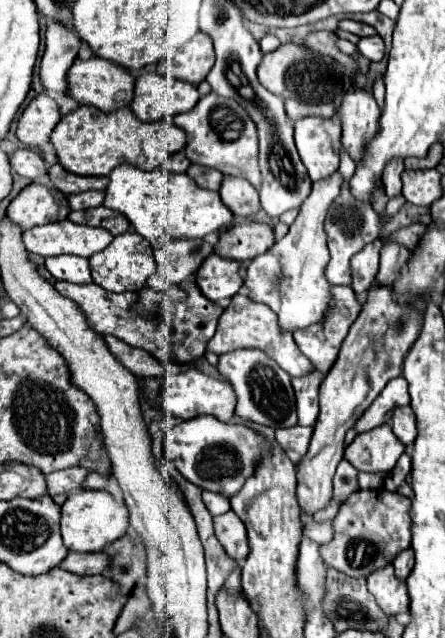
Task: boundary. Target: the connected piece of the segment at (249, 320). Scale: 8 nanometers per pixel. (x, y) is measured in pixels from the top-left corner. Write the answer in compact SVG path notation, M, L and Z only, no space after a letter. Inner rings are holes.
M235 294L229 302L229 306L223 310L219 324L217 324L217 332L215 336L209 340L207 344L207 352L215 352L217 356L233 352L233 350L241 350L241 348L259 348L263 350L269 358L273 358L289 376L299 376L299 374L307 374L307 370L311 370L311 362L301 354L301 350L297 348L293 336L289 332L283 332L279 328L279 320L275 318L275 312L271 312L269 306L253 302L247 296Z

